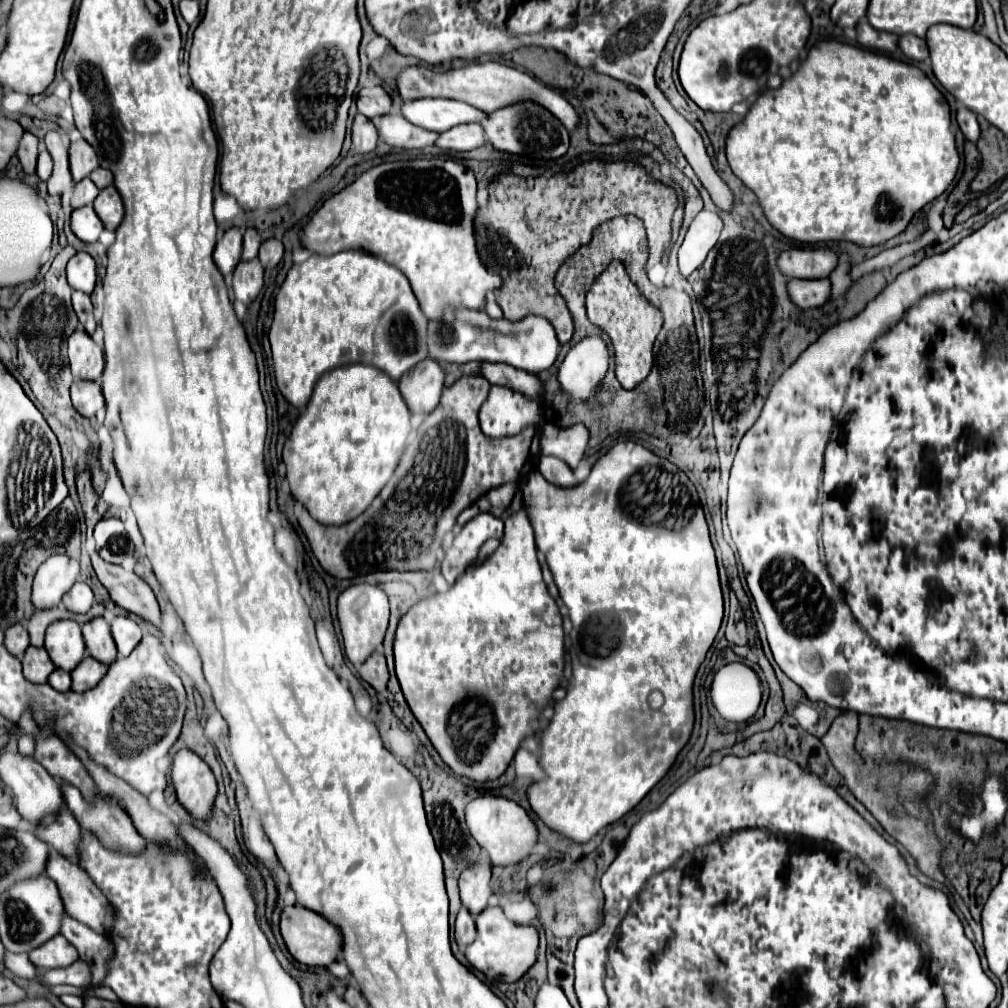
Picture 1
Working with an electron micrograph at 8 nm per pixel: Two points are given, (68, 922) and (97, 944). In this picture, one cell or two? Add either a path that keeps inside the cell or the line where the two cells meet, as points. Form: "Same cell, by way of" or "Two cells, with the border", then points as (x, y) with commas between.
Same cell, by way of (83, 931)

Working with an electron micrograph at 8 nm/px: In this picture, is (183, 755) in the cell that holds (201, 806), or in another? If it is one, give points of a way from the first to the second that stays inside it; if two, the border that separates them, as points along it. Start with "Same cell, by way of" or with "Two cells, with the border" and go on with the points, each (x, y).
Same cell, by way of (191, 781)

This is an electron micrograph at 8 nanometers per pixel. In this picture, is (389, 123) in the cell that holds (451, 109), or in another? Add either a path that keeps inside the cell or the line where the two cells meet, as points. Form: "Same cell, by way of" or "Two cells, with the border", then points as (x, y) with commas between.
Two cells, with the border (397, 111), (406, 120), (408, 120), (409, 123), (414, 124), (414, 126), (425, 128), (426, 130), (432, 132), (437, 132), (439, 135)

